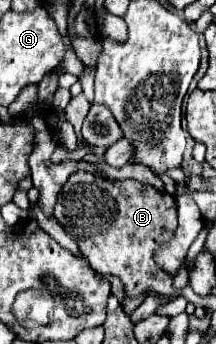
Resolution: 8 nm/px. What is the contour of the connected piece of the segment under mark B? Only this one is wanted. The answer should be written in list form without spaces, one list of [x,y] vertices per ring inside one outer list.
[[[75,172],[61,188],[61,194],[57,194],[55,218],[63,226],[63,230],[77,242],[83,258],[91,264],[91,268],[97,274],[117,276],[123,282],[127,296],[139,296],[147,290],[173,296],[173,278],[169,278],[169,274],[165,274],[165,270],[161,270],[157,262],[153,262],[153,250],[157,250],[161,242],[169,242],[169,238],[173,238],[173,230],[177,228],[177,202],[171,194],[155,188],[145,188],[133,180],[111,182],[99,180],[87,172]]]

